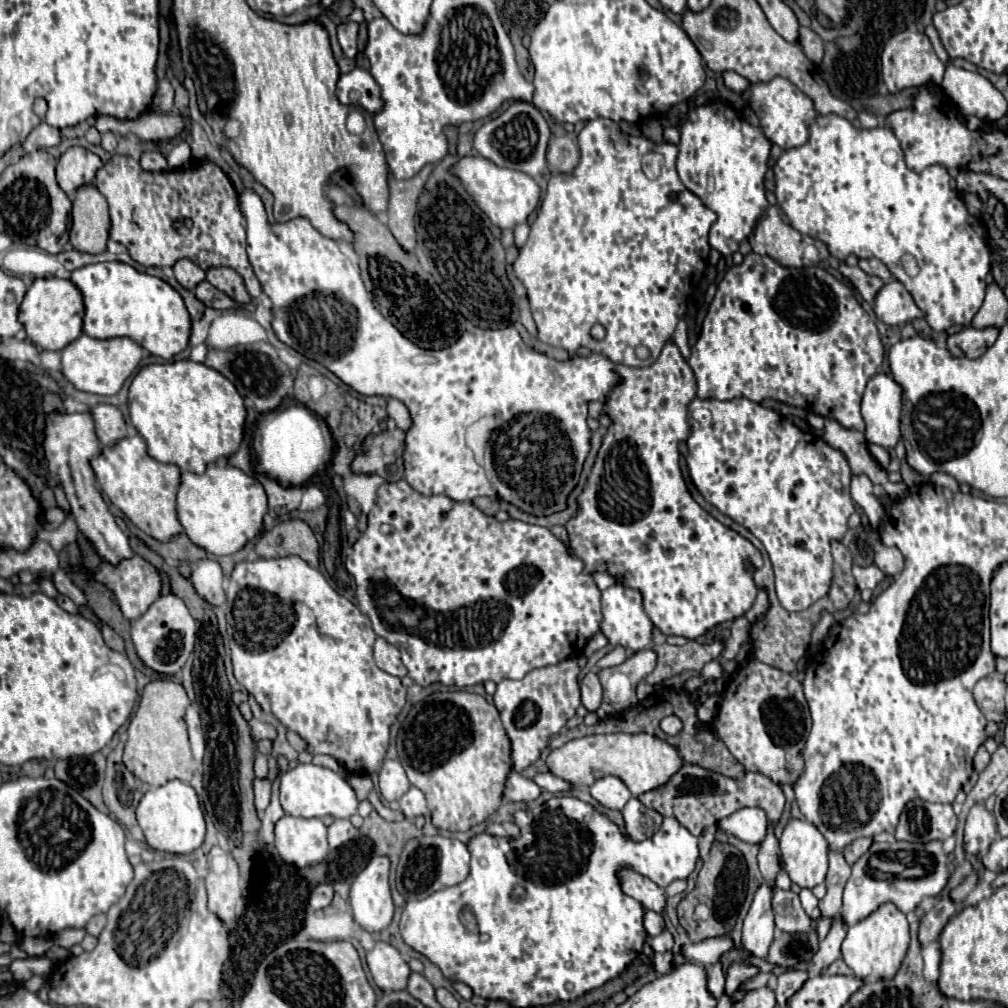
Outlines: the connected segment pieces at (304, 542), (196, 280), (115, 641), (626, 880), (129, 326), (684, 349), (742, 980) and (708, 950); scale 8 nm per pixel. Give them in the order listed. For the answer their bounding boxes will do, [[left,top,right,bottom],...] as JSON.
[[256,520,318,566],[174,260,206,292],[102,624,124,652],[620,870,666,914],[70,262,190,360],[672,320,690,360],[724,960,760,1002],[682,936,732,966]]

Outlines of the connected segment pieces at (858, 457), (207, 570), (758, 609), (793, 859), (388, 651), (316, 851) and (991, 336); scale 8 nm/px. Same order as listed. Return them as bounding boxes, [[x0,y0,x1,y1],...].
[[824,418,906,500],[190,560,226,606],[746,588,768,623],[780,820,828,888],[374,638,406,678],[276,814,328,868],[948,328,998,358]]

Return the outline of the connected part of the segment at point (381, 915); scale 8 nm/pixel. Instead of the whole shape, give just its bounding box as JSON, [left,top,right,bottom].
[350,856,394,932]

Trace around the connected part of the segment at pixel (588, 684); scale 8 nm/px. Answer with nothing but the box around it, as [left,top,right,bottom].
[580,670,602,712]

